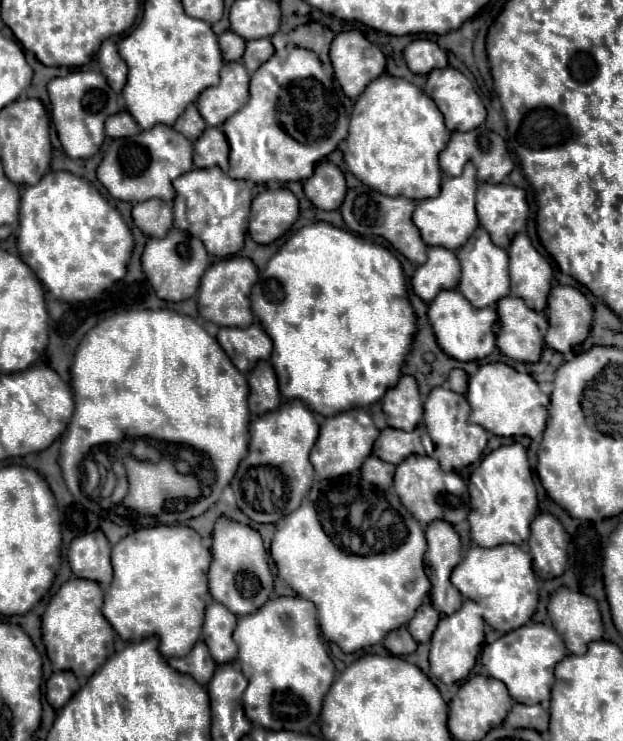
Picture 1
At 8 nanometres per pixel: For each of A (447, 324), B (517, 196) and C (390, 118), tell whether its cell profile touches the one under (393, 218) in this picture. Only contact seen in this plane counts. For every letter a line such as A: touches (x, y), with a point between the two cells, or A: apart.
A: apart
B: apart
C: touches (386, 194)

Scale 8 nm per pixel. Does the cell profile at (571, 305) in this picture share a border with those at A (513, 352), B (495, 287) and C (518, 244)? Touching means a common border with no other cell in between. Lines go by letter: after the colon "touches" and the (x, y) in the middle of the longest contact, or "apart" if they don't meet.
A: touches (547, 328)
B: apart
C: touches (547, 297)

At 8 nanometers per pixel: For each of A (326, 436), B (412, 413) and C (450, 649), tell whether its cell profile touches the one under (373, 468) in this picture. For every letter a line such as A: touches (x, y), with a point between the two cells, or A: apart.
A: touches (363, 462)
B: apart
C: apart

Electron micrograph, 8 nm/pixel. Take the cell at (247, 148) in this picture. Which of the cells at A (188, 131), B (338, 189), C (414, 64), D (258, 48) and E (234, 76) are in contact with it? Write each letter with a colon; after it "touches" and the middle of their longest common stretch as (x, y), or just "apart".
A: apart
B: touches (313, 171)
C: apart
D: touches (262, 64)
E: touches (243, 105)

